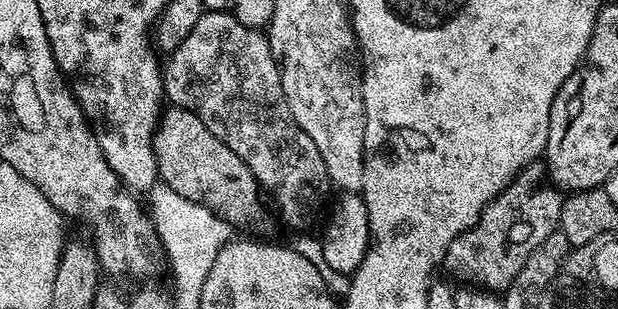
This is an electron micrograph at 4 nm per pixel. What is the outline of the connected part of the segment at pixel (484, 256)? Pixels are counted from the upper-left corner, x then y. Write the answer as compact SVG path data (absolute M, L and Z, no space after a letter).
M534 163L524 166L524 168L519 171L516 177L513 178L511 182L509 182L505 189L501 191L500 194L497 194L496 197L487 204L487 206L483 209L482 217L479 219L476 225L464 233L457 235L457 237L453 239L451 246L447 249L447 256L445 260L446 268L451 268L457 276L464 277L464 279L462 279L464 282L474 283L482 290L506 291L506 289L511 286L513 281L517 279L517 273L521 271L521 267L525 267L525 261L529 259L529 255L533 251L537 251L537 247L541 247L541 243L545 243L545 239L549 239L549 235L551 233L554 233L556 230L558 230L559 216L563 210L563 203L564 198L561 196L560 190L556 189L555 186L551 184L547 176L547 170L542 164Z

